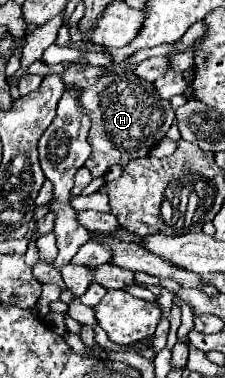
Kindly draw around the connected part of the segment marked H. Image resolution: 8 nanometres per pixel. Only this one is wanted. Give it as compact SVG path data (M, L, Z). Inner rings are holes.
M41 59L33 61L27 73L37 73L41 77L47 77L49 73L61 73L61 77L65 77L67 89L69 85L77 85L77 89L81 89L81 107L91 119L89 145L93 147L93 153L85 165L93 177L105 175L111 165L127 165L137 157L147 157L149 149L161 137L165 137L175 119L169 101L163 101L157 95L153 83L139 79L135 73L105 73L101 67L77 63L49 65Z

